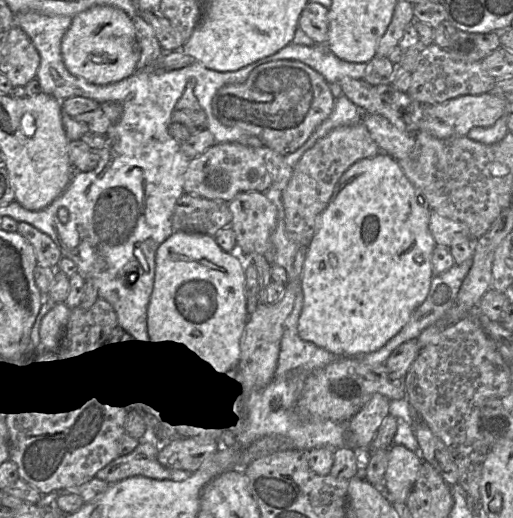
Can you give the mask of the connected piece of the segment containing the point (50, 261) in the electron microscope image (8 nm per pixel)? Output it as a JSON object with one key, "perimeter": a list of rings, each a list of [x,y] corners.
{"perimeter":[[[20,222],[17,232],[34,248],[37,265],[55,269],[63,257],[55,242],[34,226]]]}

